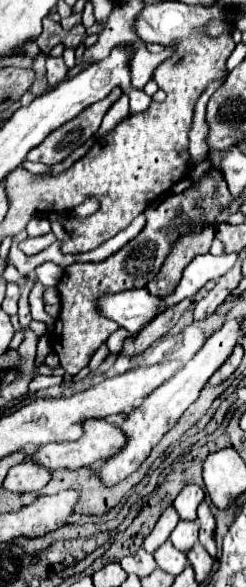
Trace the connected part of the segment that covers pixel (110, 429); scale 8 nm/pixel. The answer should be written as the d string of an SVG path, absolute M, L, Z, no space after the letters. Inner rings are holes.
M89 419L85 425L83 425L83 435L77 439L77 441L67 441L67 443L49 443L49 445L43 445L39 449L35 449L31 453L31 457L47 467L47 469L61 469L61 467L67 467L67 469L81 469L81 467L91 467L91 465L97 465L97 463L103 463L103 459L109 459L111 455L115 455L115 451L119 451L119 447L123 447L123 443L127 443L127 437L123 435L123 431L119 431L117 425L109 423L107 419Z

